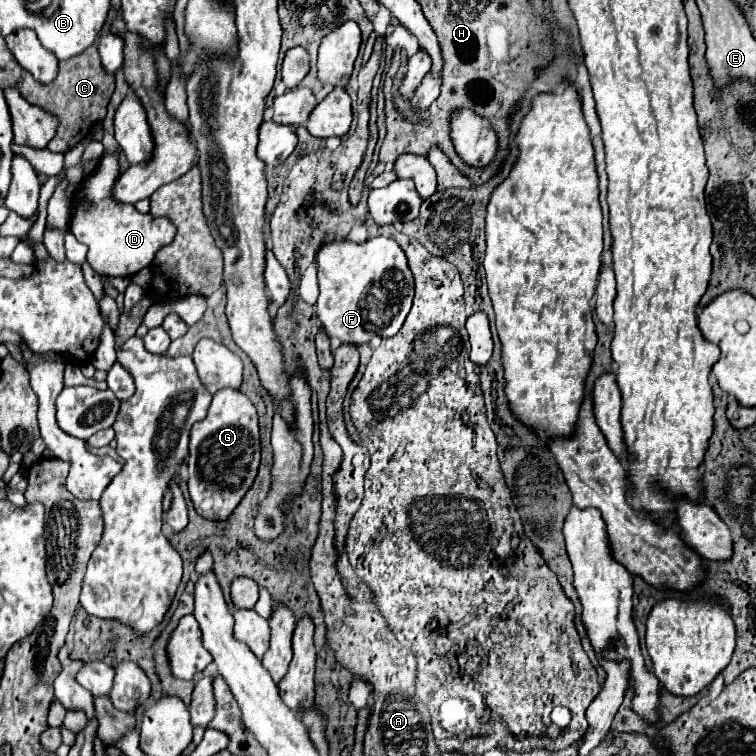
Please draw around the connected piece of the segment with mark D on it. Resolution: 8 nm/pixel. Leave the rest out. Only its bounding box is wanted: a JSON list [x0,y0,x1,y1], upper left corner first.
[70,153,174,277]

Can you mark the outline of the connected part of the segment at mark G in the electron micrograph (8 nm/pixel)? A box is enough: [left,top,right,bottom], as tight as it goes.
[188,389,260,519]

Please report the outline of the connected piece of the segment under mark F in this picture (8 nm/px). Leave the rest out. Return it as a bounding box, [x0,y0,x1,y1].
[316,237,414,343]

